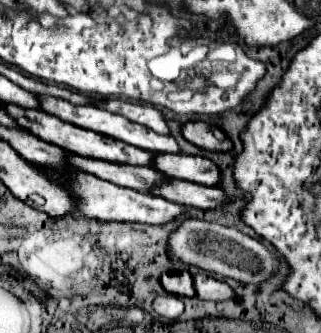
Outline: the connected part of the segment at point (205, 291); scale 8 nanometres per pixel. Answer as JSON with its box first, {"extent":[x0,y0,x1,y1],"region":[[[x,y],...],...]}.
{"extent":[193,274,235,302],"region":[[[197,274],[197,276],[193,276],[193,280],[195,280],[197,296],[199,296],[201,300],[225,302],[225,300],[235,298],[233,288],[231,288],[227,282],[223,282],[223,280],[217,280],[217,278],[207,276],[207,274]]]}

